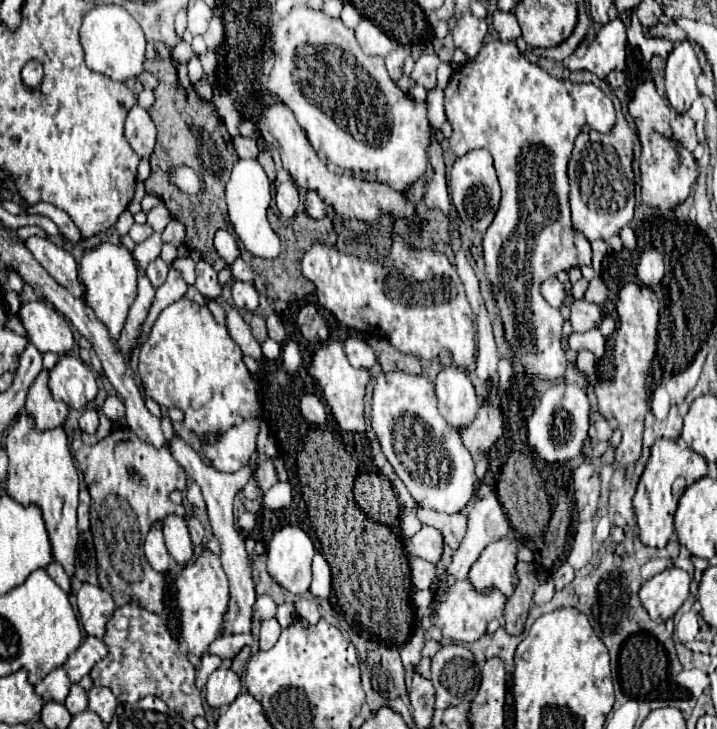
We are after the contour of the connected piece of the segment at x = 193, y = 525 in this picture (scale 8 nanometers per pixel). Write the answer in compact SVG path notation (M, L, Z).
M191 516L187 520L187 526L189 526L189 534L191 534L193 546L201 546L205 542L205 526L203 526L203 522L199 518Z

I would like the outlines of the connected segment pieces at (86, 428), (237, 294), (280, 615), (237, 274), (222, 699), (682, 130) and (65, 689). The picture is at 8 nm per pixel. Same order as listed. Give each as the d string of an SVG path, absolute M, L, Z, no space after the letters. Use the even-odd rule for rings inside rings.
M87 408L81 418L79 418L79 426L83 432L87 434L95 434L97 428L99 428L99 414L97 414L97 408Z
M245 282L233 284L233 300L241 312L253 312L259 306L257 290L253 288L253 284L245 284Z
M284 603L277 608L277 620L281 624L281 628L287 628L293 620L295 620L295 607L292 603Z
M237 258L237 260L231 264L231 272L233 272L233 278L235 278L235 280L253 282L253 270L251 270L241 258Z
M217 668L205 686L205 700L211 708L229 706L241 692L241 680L233 670Z
M681 114L671 122L673 128L673 136L679 144L685 144L685 148L689 148L691 152L697 146L697 134L695 134L695 122L691 122L689 116Z
M55 668L53 672L49 672L37 686L35 692L45 700L45 702L63 702L69 694L71 682L65 674L65 668Z

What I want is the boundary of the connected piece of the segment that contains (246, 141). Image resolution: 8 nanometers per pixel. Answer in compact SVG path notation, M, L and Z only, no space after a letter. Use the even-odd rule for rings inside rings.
M235 136L233 138L233 144L235 144L235 150L239 154L239 158L255 158L259 154L257 150L257 144L253 138L245 138L245 136Z

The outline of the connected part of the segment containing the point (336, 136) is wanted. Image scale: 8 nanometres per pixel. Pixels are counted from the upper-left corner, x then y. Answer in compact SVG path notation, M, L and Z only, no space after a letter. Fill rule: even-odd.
M295 8L285 20L275 24L275 66L267 80L267 90L287 104L321 162L341 170L353 170L373 182L387 182L395 190L407 190L427 168L429 120L425 104L411 100L389 78L381 56L367 56L361 52L355 32L341 20L325 16L321 10Z

